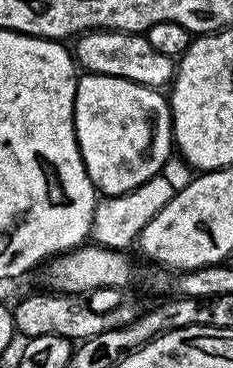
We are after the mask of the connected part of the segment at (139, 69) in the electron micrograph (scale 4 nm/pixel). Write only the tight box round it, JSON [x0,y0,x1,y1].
[74,30,177,91]

